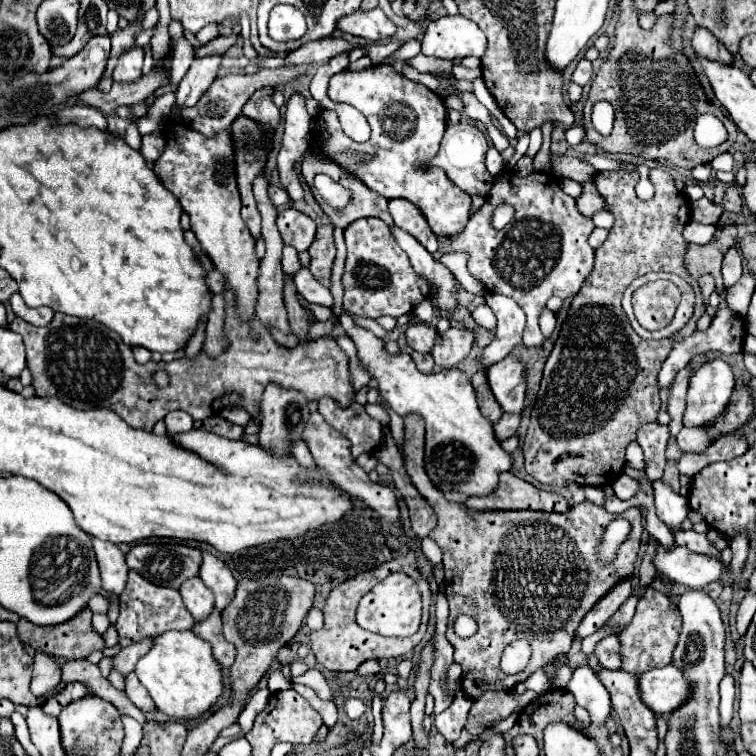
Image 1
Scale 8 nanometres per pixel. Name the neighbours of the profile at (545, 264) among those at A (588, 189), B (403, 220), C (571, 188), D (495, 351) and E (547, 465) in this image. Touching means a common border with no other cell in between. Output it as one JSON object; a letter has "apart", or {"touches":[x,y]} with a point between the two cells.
{"A":{"touches":[579,210]},"B":{"touches":[437,242]},"C":{"touches":[563,190]},"D":{"touches":[517,304]},"E":{"touches":[589,275]}}

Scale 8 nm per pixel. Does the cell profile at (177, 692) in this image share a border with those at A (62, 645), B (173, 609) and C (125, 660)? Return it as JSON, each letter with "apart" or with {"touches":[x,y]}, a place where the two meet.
{"A":"apart","B":{"touches":[173,630]},"C":{"touches":[144,654]}}

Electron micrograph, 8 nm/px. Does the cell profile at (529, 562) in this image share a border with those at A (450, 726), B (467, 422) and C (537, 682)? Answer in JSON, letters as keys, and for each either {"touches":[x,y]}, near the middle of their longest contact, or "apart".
{"A":{"touches":[466,694]},"B":{"touches":[424,451]},"C":{"touches":[531,674]}}

